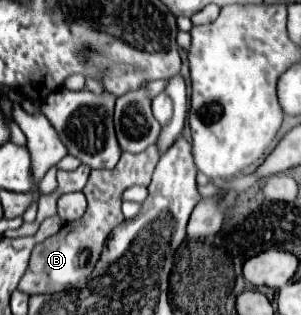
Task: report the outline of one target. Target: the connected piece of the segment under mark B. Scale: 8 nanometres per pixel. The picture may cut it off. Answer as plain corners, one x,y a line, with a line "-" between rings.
153,145
153,147
147,147
147,151
141,151
137,155
123,153
117,167
111,171
97,171
97,169
91,171
89,181
83,189
89,201
85,215
77,221
65,223
57,235
45,239
33,249
29,267
17,289
29,291
29,293
55,293
55,291
63,291
63,285
71,285
73,279
83,279
85,275
91,275
107,235
123,221
121,193
131,185
147,187
157,161
159,161
159,153
157,153
157,147

